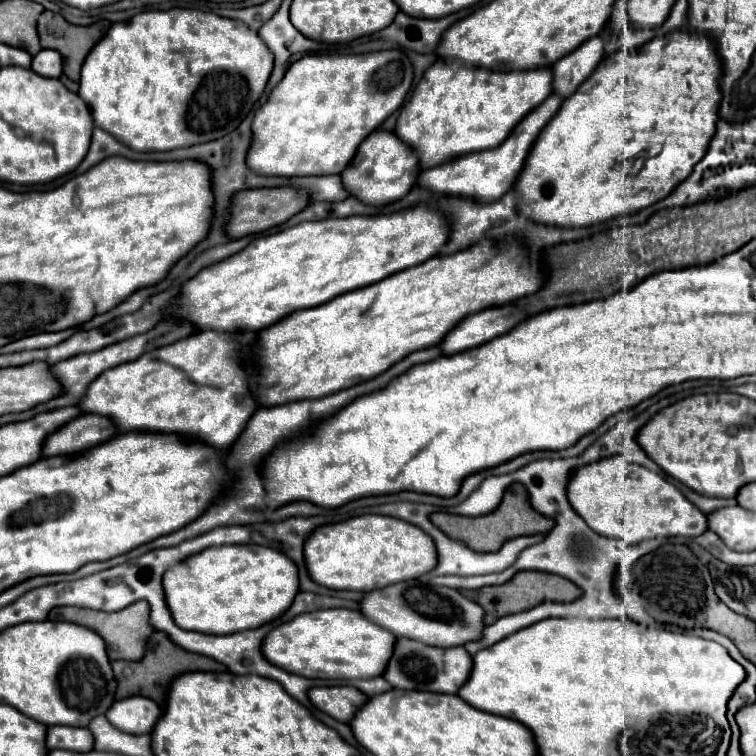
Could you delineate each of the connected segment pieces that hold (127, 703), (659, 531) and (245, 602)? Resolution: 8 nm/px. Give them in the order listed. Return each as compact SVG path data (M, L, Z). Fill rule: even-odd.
M134 695L134 697L126 697L122 701L116 701L110 707L110 713L106 713L106 717L116 729L120 729L124 733L144 735L154 729L154 725L162 717L162 709L158 707L156 701Z
M622 455L580 467L568 483L568 501L592 531L638 545L646 539L698 537L708 531L706 515L658 473L628 463Z
M260 545L204 549L166 573L166 603L178 627L208 635L258 629L278 619L300 591L298 567L284 553Z

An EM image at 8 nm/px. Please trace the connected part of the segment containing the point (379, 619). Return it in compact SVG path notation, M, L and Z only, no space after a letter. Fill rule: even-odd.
M404 581L386 589L370 591L362 599L360 611L396 637L414 639L430 647L460 647L466 645L466 641L480 641L484 633L484 609L478 603L466 599L454 589L420 581Z

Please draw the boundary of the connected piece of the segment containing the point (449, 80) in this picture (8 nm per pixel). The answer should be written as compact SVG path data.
M436 61L412 91L410 101L404 103L394 127L394 135L400 137L400 141L406 143L416 153L420 171L432 169L452 161L454 157L486 151L502 145L502 141L506 141L512 129L526 117L526 113L538 107L548 95L550 95L550 69L494 73L494 71L464 67L460 63Z

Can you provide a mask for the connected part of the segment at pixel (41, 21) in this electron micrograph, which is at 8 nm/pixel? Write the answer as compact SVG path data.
M44 11L38 17L38 35L40 35L42 49L54 49L64 59L70 59L74 53L74 61L64 61L64 73L72 81L78 81L80 67L86 55L104 37L104 25L96 23L88 27L78 27L78 25L66 23L60 15L52 11Z

